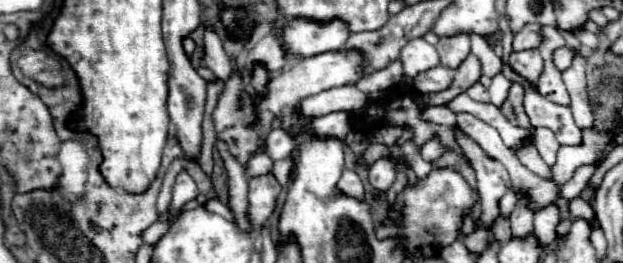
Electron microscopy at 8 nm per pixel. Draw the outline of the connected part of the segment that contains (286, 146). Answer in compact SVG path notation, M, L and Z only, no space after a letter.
M276 128L276 130L272 130L272 132L268 134L266 146L268 146L266 152L268 152L268 156L270 156L272 160L284 160L284 158L290 156L290 152L292 152L292 148L294 148L294 142L292 142L292 138L288 136L286 130Z

